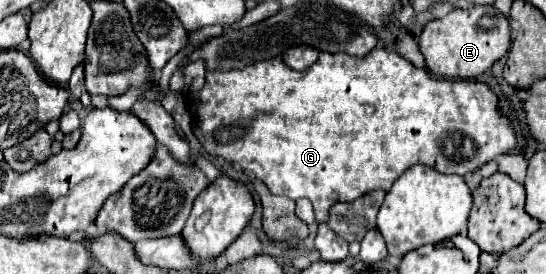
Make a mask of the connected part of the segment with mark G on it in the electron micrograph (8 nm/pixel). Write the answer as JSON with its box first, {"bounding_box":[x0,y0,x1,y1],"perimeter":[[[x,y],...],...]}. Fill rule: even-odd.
{"bounding_box":[193,48,517,222],"perimeter":[[[373,48],[365,58],[355,58],[345,52],[321,52],[317,62],[307,68],[305,72],[297,72],[287,68],[287,64],[279,58],[271,60],[261,60],[255,64],[249,64],[239,70],[207,70],[205,72],[205,86],[197,92],[195,96],[195,118],[193,118],[193,134],[201,142],[207,154],[211,156],[221,156],[223,160],[229,160],[233,164],[239,164],[245,172],[253,174],[257,180],[261,180],[271,194],[281,194],[291,200],[299,198],[309,198],[315,210],[317,222],[327,222],[329,210],[335,202],[353,202],[355,198],[363,196],[365,192],[371,190],[389,190],[391,184],[401,176],[407,168],[415,166],[417,162],[423,166],[431,166],[433,170],[441,174],[457,174],[457,176],[467,176],[473,172],[473,168],[497,158],[499,154],[507,154],[511,148],[515,148],[517,138],[513,134],[513,128],[509,126],[509,120],[497,110],[497,96],[489,90],[487,84],[481,82],[465,82],[465,80],[441,80],[431,76],[427,70],[415,68],[409,60],[403,56],[389,52],[385,48]]]}

